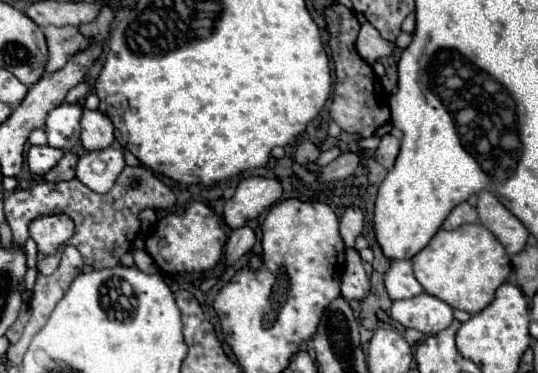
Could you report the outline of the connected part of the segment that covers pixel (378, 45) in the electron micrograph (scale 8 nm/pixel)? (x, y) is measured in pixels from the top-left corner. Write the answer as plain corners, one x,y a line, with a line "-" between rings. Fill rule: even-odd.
362,24
362,30
358,34
358,54
368,62
372,64
374,60
378,58
386,58
386,56
394,56
394,52
398,50
396,42
390,42
390,40
384,40
380,36
380,32
376,32
376,28
372,28
372,24

